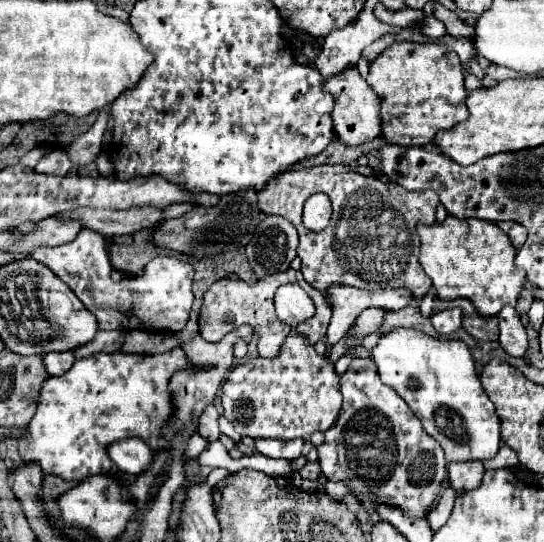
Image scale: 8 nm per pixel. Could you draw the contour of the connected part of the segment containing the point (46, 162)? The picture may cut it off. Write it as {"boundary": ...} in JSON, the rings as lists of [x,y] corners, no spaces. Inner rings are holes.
{"boundary":[[[64,146],[52,148],[36,164],[36,172],[40,172],[40,174],[54,174],[54,176],[64,176],[70,168],[72,168],[70,156],[66,156],[66,148]]]}

